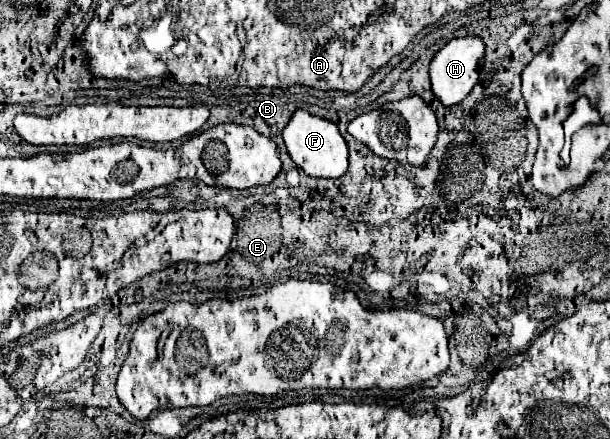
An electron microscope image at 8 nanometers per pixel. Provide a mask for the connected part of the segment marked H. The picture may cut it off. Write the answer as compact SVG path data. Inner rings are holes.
M461 37L461 39L451 39L431 59L431 65L429 65L431 91L445 107L461 103L469 95L473 85L477 83L479 69L481 69L481 59L483 59L483 49L485 49L485 45L479 37Z

